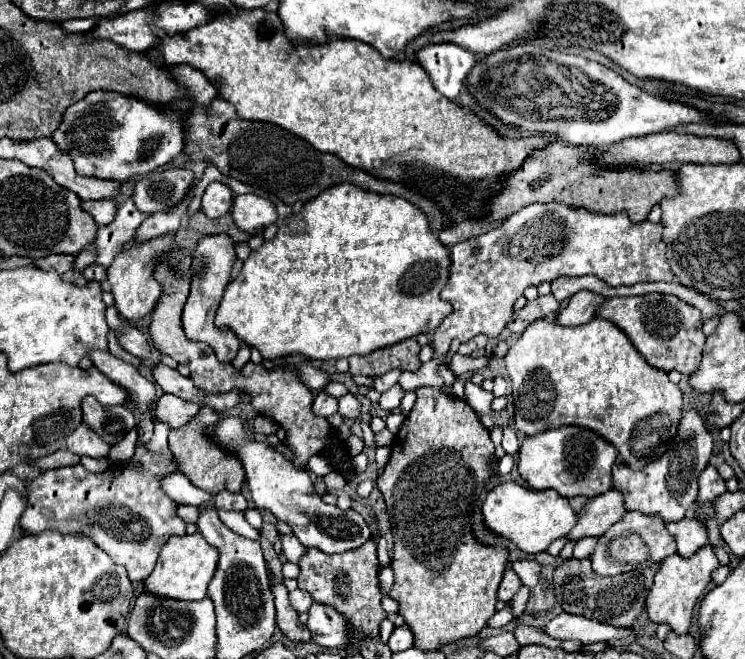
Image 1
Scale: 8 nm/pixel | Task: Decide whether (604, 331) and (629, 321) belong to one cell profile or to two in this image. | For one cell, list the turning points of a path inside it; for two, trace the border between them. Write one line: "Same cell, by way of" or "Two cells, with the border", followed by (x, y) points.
Two cells, with the border (594, 317), (610, 321), (616, 325), (616, 328), (621, 329), (624, 336), (627, 336), (628, 340), (635, 346), (636, 352), (643, 356), (643, 359)

